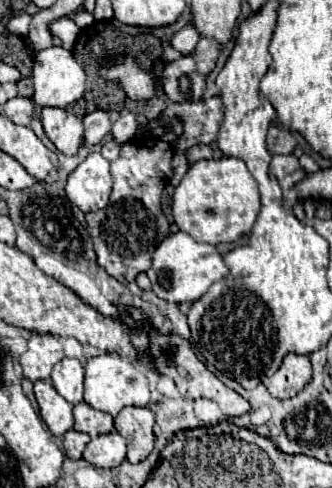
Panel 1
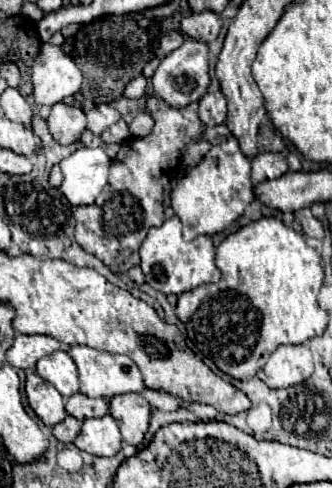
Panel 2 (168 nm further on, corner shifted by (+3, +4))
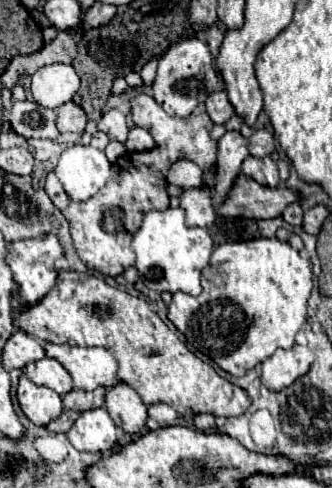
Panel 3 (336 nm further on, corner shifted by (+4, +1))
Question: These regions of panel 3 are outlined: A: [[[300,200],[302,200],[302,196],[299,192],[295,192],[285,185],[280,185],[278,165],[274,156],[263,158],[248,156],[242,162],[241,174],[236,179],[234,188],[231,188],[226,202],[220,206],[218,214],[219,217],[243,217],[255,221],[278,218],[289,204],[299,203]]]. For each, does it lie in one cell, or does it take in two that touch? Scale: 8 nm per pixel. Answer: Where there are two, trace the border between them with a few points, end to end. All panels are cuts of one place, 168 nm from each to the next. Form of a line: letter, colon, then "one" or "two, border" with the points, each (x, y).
A: two, border (241, 173), (266, 186), (274, 187), (279, 185)

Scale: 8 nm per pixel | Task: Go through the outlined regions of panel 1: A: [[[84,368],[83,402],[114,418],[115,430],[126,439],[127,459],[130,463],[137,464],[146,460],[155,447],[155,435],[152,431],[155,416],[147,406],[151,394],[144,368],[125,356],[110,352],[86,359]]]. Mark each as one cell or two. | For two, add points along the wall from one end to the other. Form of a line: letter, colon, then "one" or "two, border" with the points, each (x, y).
A: two, border (147, 406), (125, 407), (114, 418)

